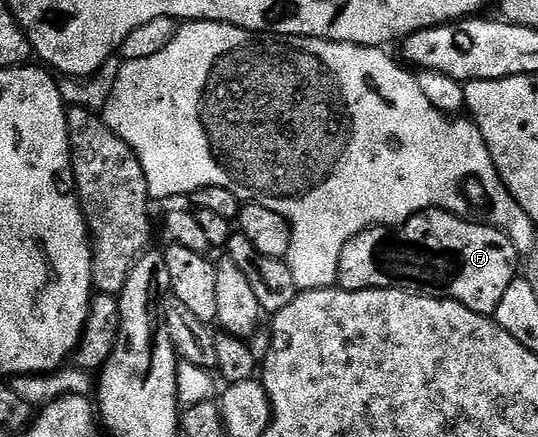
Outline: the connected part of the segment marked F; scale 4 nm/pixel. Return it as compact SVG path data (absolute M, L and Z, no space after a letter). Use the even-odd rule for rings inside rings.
M431 208L414 214L401 226L376 226L360 232L355 238L348 240L348 244L344 244L344 252L340 252L337 285L343 290L372 290L389 287L390 278L403 278L406 282L423 282L430 289L427 291L431 295L445 295L472 312L493 315L508 289L508 284L512 284L512 280L519 277L520 255L512 240L497 226L481 226L478 222L465 222L466 220L449 210Z

